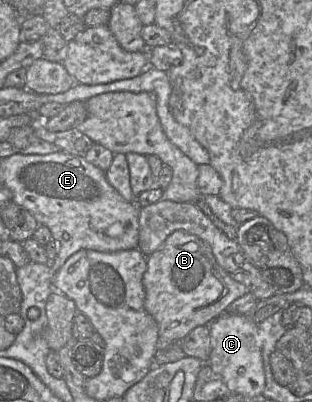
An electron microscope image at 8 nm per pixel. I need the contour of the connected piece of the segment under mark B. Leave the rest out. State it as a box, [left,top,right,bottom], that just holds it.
[143,230,249,350]

